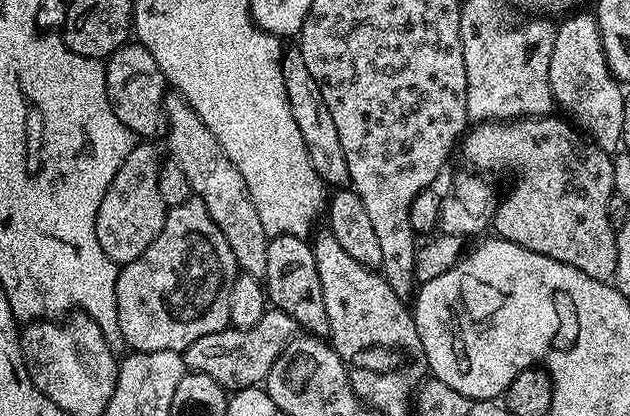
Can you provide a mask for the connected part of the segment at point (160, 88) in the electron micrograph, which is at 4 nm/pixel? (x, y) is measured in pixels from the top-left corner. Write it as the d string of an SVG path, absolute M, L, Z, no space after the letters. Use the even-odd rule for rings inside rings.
M129 41L108 56L102 67L106 73L108 100L118 113L118 121L126 125L133 135L144 141L160 141L168 134L168 114L164 111L164 101L170 91L170 84L164 78L164 70L150 57L150 49L138 41Z

